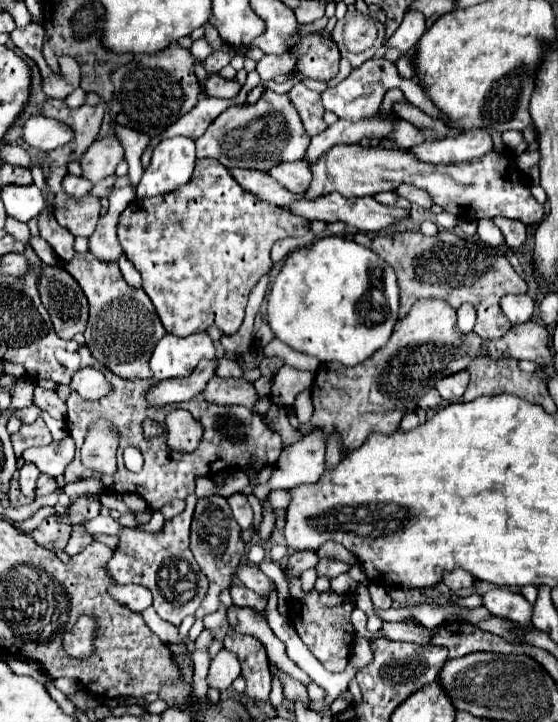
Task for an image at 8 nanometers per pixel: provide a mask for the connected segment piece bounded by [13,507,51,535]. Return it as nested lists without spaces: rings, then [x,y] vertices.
[[[43,507],[43,509],[39,509],[33,517],[29,517],[29,519],[25,519],[25,521],[15,521],[13,523],[13,527],[17,527],[19,531],[23,531],[23,533],[31,533],[31,531],[35,531],[37,527],[39,527],[39,523],[47,517],[51,513],[51,507]]]

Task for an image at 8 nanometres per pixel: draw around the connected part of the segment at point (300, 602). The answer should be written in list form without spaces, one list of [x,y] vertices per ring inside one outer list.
[[[289,579],[291,583],[291,603],[288,613],[302,641],[307,641],[309,651],[321,661],[327,671],[343,671],[347,667],[351,643],[353,643],[353,625],[349,621],[351,611],[355,609],[355,599],[337,595],[333,591],[327,593],[301,593],[299,579]]]

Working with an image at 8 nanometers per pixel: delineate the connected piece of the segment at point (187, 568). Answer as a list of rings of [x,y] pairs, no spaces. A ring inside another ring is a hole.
[[[195,493],[189,495],[189,499],[185,499],[185,511],[165,521],[165,529],[159,535],[149,535],[125,527],[119,535],[119,545],[107,565],[109,575],[113,575],[117,583],[135,583],[147,587],[153,593],[153,607],[157,615],[177,627],[187,615],[193,615],[197,611],[209,589],[209,581],[205,579],[205,575],[201,575],[201,569],[197,567],[197,561],[189,551],[189,525],[195,501]]]

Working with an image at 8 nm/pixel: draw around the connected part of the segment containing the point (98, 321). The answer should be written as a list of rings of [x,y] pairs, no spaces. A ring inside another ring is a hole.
[[[75,253],[71,261],[63,261],[63,267],[75,277],[75,281],[81,285],[83,293],[89,299],[89,325],[85,331],[85,343],[91,349],[91,353],[97,357],[97,361],[105,361],[105,367],[113,371],[117,377],[123,379],[149,379],[149,357],[151,357],[151,343],[155,343],[165,335],[165,329],[161,321],[157,319],[157,313],[153,311],[153,303],[149,303],[149,297],[141,289],[133,289],[125,283],[121,271],[117,265],[109,265],[99,261],[93,253]]]

